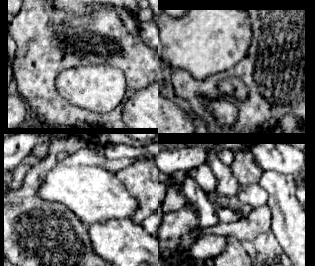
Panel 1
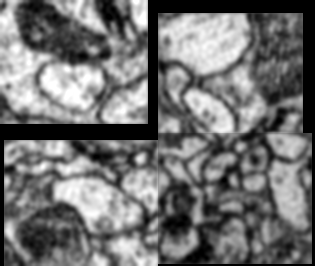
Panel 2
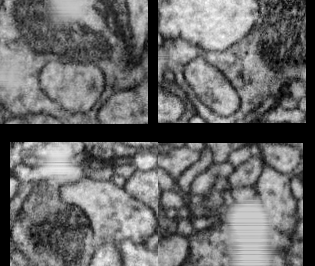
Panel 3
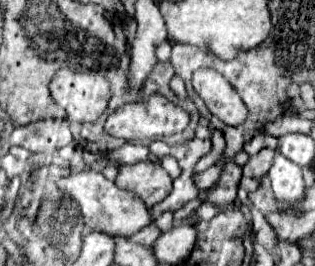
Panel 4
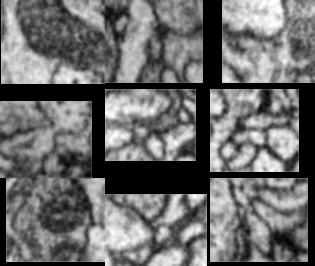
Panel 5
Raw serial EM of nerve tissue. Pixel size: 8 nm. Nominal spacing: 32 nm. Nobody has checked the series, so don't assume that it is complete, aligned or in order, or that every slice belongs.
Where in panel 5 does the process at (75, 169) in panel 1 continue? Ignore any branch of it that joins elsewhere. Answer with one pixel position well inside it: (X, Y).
(118, 229)

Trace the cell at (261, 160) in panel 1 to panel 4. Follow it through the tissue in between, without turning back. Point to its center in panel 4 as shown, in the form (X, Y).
(300, 149)

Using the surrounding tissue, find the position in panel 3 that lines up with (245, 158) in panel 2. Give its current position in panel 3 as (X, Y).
(237, 170)

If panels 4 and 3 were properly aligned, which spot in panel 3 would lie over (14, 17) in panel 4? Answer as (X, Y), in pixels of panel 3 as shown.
(4, 8)

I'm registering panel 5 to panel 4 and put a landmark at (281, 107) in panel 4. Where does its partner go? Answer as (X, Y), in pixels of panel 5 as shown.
(264, 101)

